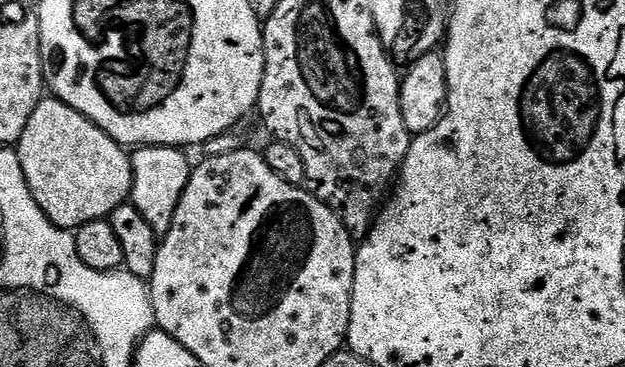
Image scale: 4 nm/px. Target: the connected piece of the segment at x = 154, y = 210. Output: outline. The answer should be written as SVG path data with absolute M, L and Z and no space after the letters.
M141 146L138 147L130 155L131 159L131 196L130 205L137 208L137 212L141 212L141 216L145 216L145 220L149 220L149 228L153 228L155 237L163 239L169 232L169 228L173 224L173 212L177 212L177 204L181 200L181 196L185 192L185 188L191 179L193 169L192 163L187 163L187 158L182 149L173 146Z

